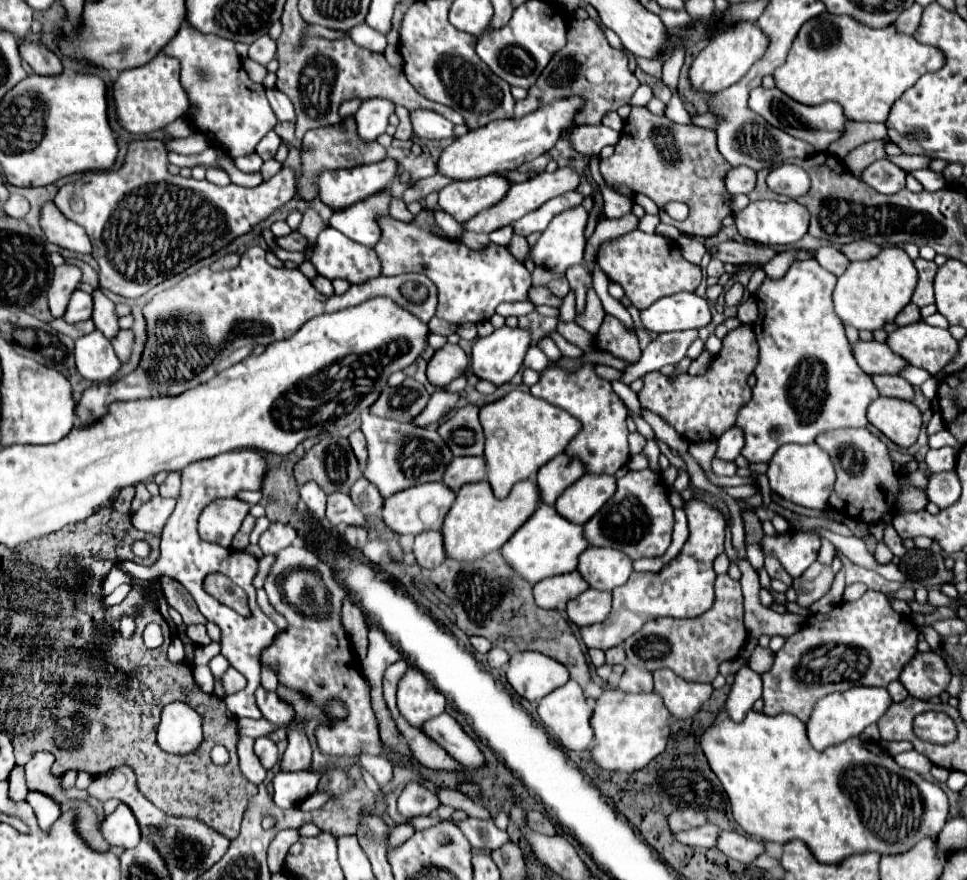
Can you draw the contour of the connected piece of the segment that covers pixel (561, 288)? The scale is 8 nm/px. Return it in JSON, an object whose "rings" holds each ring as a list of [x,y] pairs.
{"rings":[[[560,277],[560,279],[550,281],[550,283],[548,283],[548,289],[550,289],[554,295],[558,295],[558,297],[566,297],[566,293],[570,291],[566,277]]]}

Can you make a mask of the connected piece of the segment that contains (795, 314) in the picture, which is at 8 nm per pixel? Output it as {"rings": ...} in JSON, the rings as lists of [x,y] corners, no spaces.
{"rings":[[[816,259],[794,261],[784,277],[766,277],[754,293],[758,303],[758,319],[752,329],[760,345],[760,361],[754,369],[754,375],[758,381],[752,387],[752,399],[740,409],[736,419],[736,425],[744,431],[746,445],[742,455],[748,459],[748,463],[768,463],[778,447],[786,443],[812,443],[820,433],[830,429],[868,425],[866,409],[878,397],[878,391],[872,377],[866,375],[856,363],[852,345],[848,343],[844,327],[834,313],[832,291],[836,279],[838,277],[830,271],[824,271]]]}

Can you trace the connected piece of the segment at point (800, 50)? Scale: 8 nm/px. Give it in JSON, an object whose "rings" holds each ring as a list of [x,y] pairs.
{"rings":[[[822,13],[802,25],[786,63],[774,71],[774,79],[780,91],[800,103],[838,101],[852,121],[884,123],[892,103],[924,73],[940,65],[944,65],[944,51],[916,43],[912,35],[900,35],[892,25],[874,29],[850,15]]]}

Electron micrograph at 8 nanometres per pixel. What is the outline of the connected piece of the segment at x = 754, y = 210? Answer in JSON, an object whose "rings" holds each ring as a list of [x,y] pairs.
{"rings":[[[756,201],[750,203],[744,211],[736,213],[734,217],[738,233],[762,245],[794,245],[808,231],[808,209],[798,201]]]}

